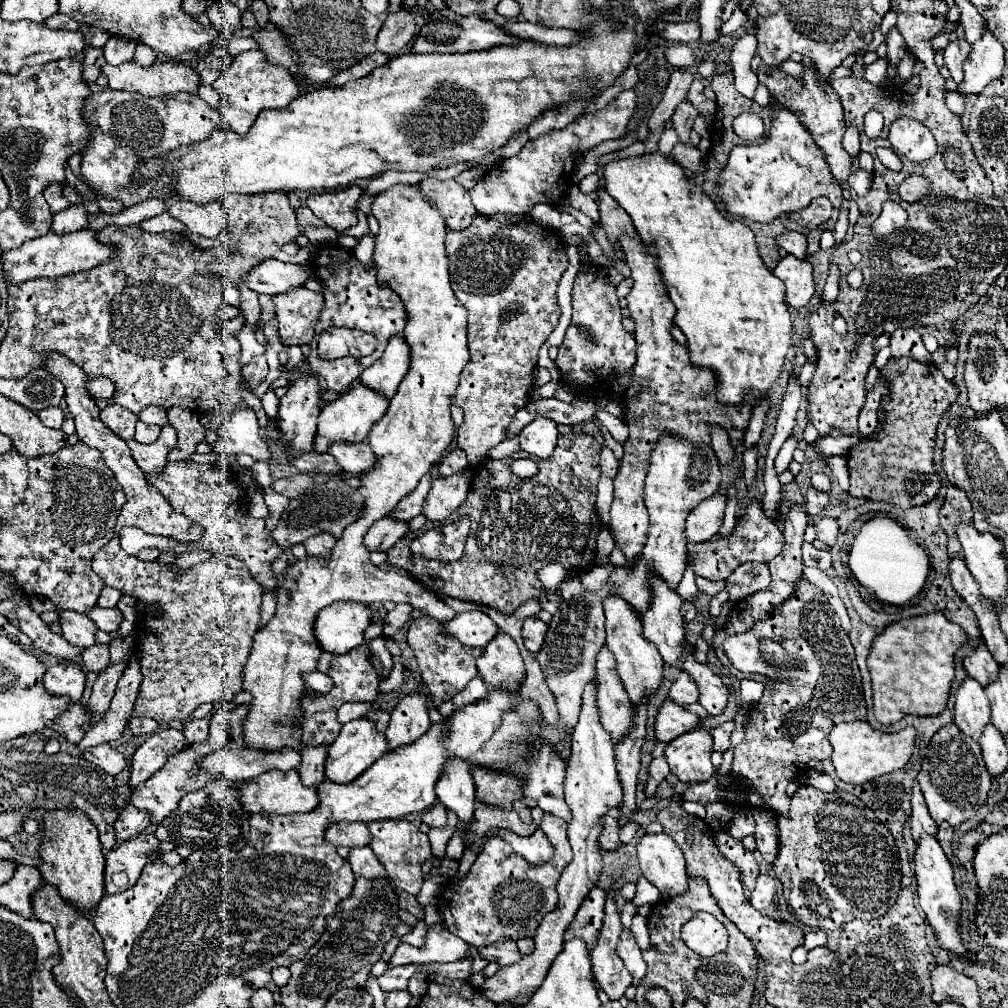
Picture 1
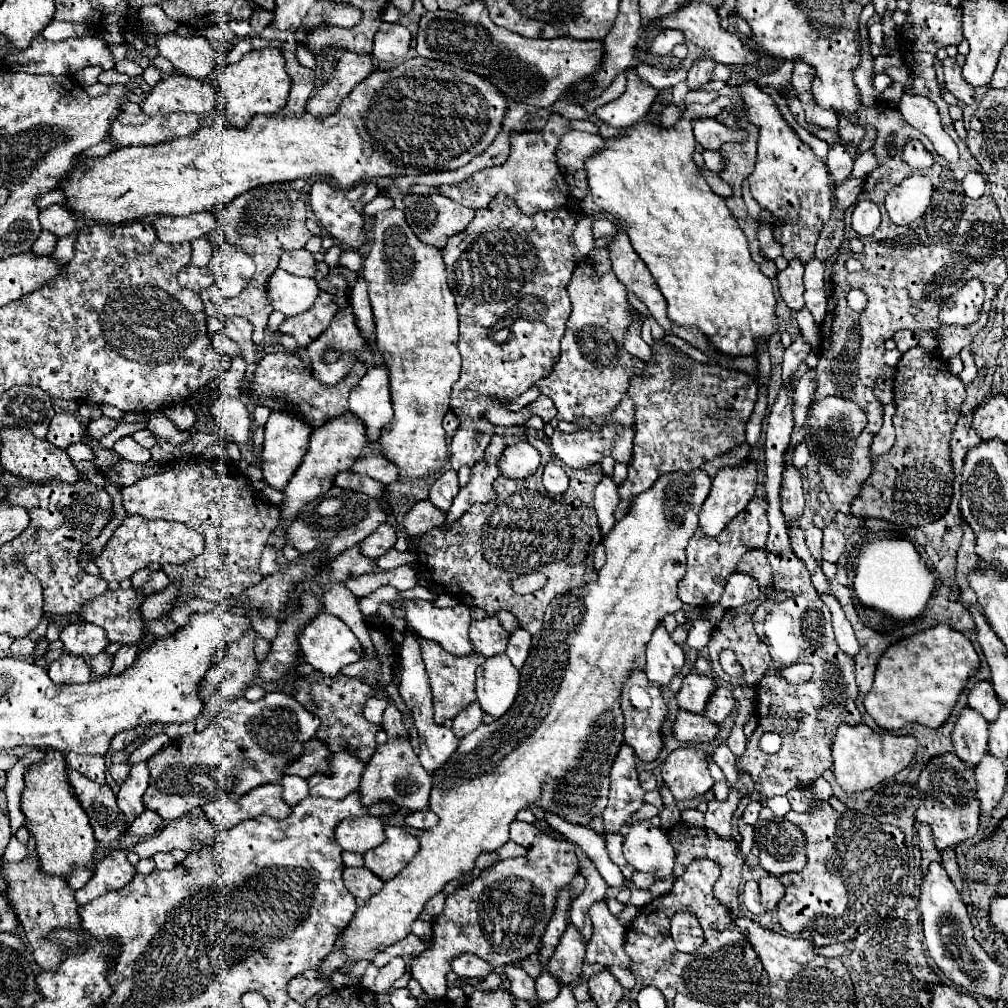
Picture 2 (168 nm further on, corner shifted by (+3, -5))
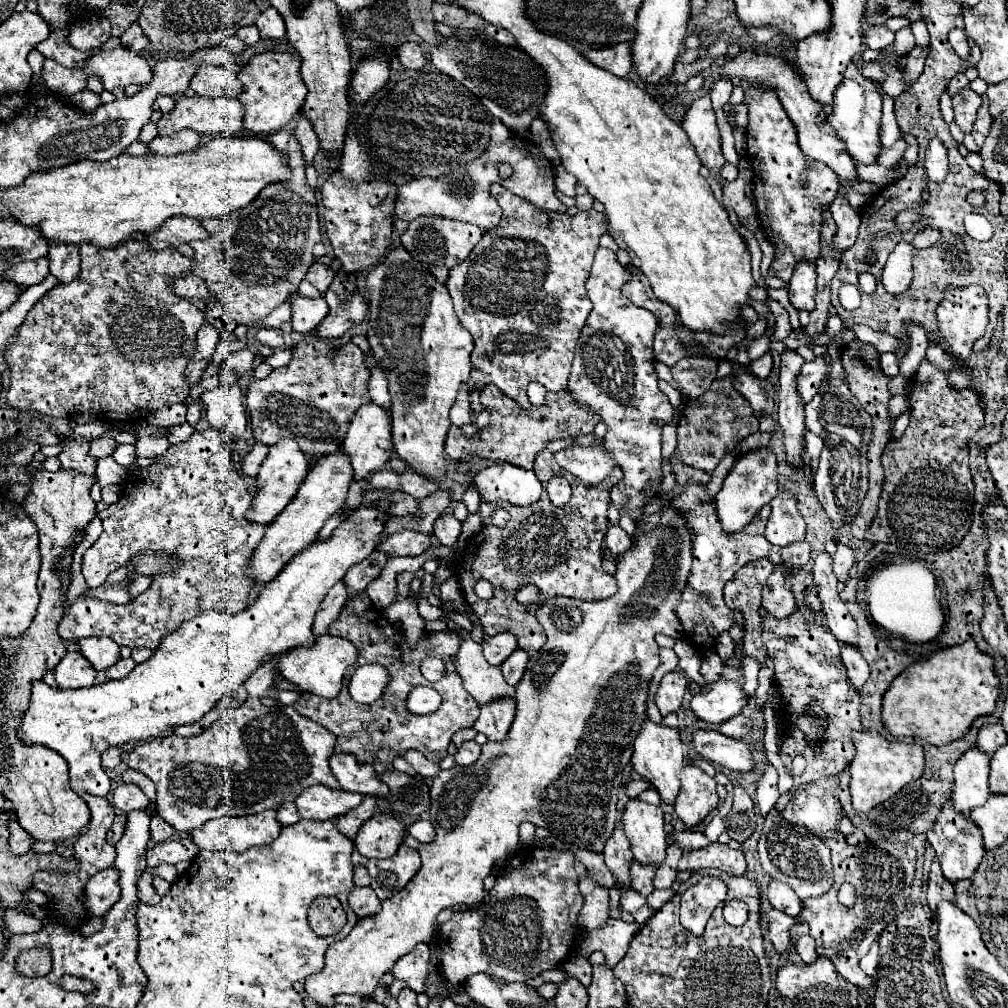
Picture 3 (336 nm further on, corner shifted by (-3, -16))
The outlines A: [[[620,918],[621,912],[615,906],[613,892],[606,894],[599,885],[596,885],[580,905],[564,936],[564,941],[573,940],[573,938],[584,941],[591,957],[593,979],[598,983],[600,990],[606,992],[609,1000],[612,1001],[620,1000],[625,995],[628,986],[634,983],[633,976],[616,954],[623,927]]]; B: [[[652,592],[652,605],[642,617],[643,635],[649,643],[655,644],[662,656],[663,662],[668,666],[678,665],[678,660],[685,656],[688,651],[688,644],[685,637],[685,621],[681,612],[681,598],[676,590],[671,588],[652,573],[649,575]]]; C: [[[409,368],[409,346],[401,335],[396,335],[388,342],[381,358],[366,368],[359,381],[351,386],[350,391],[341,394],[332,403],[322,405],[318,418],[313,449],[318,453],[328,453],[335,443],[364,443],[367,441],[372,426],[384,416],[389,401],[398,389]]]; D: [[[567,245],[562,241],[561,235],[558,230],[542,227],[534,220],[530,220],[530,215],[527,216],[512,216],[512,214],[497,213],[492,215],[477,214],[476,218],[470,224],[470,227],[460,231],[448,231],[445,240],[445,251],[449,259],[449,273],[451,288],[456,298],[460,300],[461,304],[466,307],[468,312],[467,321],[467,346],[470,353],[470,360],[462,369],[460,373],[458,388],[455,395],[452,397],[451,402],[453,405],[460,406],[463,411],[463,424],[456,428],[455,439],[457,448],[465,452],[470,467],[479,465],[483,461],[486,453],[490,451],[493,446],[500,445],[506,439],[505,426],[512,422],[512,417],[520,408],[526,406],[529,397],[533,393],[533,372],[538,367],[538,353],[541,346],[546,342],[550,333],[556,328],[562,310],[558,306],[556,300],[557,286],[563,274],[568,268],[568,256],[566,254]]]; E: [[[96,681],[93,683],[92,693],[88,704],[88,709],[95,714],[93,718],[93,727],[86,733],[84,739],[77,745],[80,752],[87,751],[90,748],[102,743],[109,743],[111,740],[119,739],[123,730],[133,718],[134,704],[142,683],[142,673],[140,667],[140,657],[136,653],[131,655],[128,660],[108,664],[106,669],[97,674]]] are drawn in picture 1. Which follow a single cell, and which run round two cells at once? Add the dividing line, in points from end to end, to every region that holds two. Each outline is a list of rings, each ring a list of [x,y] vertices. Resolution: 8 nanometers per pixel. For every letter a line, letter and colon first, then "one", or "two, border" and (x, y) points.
A: two, border (607, 894), (601, 928), (597, 940), (590, 948), (590, 951)
B: one
C: two, border (358, 382), (378, 391), (388, 401)
D: one
E: two, border (129, 661), (116, 682), (108, 708), (94, 724)

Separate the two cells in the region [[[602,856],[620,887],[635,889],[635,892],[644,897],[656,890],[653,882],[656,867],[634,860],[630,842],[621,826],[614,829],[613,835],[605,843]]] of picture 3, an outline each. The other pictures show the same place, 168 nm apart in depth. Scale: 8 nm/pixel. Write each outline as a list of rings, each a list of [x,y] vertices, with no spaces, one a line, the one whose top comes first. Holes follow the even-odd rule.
[[[621,826],[614,829],[613,835],[605,843],[602,856],[607,868],[613,873],[616,883],[620,887],[632,889],[630,869],[634,857],[630,842]]]
[[[633,860],[630,869],[632,889],[635,889],[635,892],[641,894],[641,896],[649,896],[651,892],[656,890],[653,882],[655,873],[656,867],[652,867],[651,864],[644,865]]]

